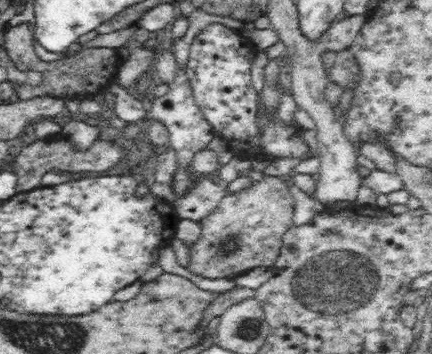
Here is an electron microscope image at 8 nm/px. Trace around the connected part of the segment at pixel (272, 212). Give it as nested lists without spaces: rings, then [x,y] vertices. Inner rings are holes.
[[[264,176],[262,181],[253,183],[243,191],[234,195],[228,194],[214,209],[214,213],[210,213],[206,219],[199,222],[199,236],[189,245],[185,268],[192,275],[202,277],[202,279],[234,278],[237,274],[260,266],[270,269],[281,244],[283,233],[293,226],[294,206],[294,199],[282,177]]]

